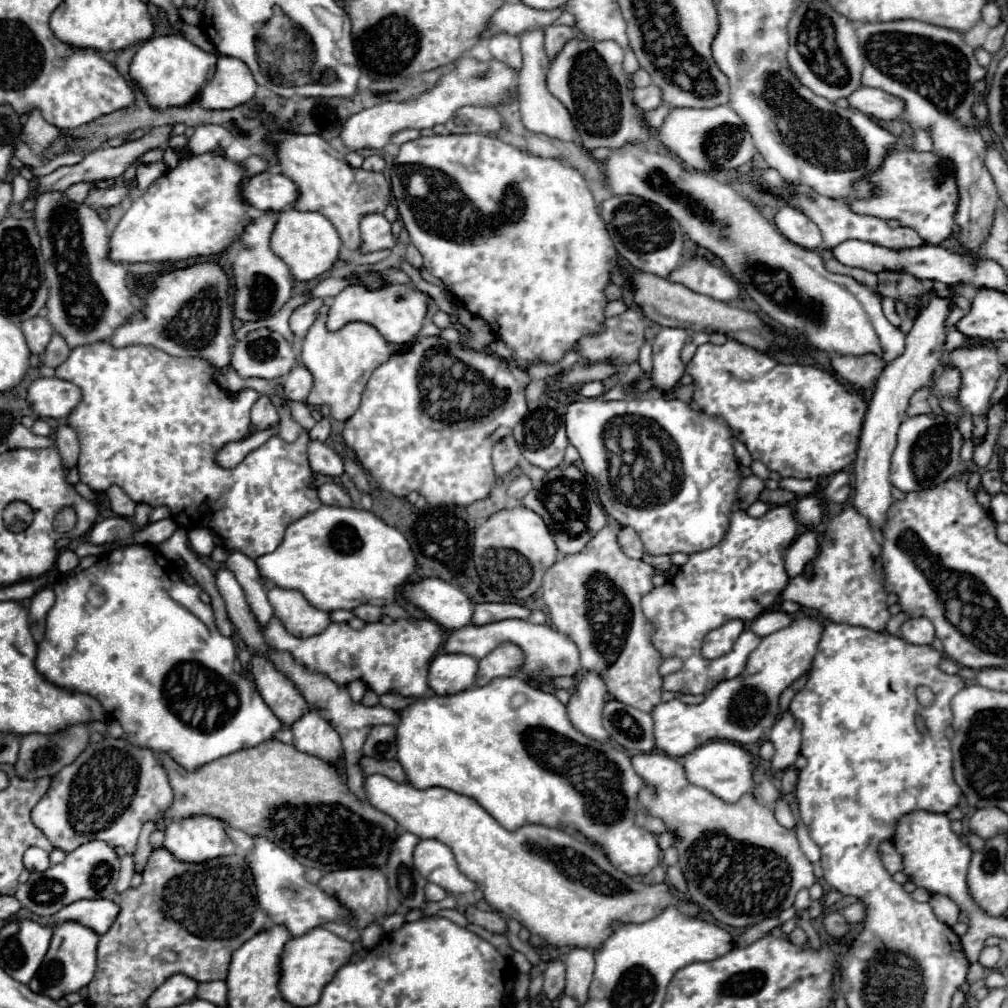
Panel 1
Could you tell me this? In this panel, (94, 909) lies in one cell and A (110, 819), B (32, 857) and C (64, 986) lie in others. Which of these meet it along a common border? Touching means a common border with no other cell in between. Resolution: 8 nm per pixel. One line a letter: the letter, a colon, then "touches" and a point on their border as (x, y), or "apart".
A: apart
B: apart
C: touches (79, 923)

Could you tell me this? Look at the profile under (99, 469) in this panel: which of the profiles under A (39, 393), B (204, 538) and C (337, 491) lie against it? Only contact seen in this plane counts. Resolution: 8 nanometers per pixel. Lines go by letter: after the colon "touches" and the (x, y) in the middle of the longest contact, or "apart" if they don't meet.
A: touches (74, 385)
B: touches (205, 528)
C: touches (318, 496)

